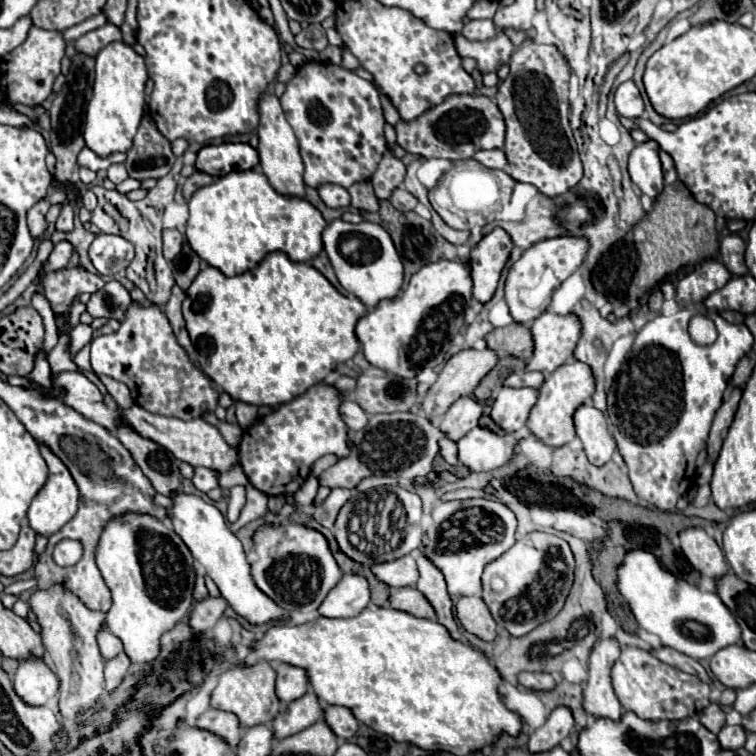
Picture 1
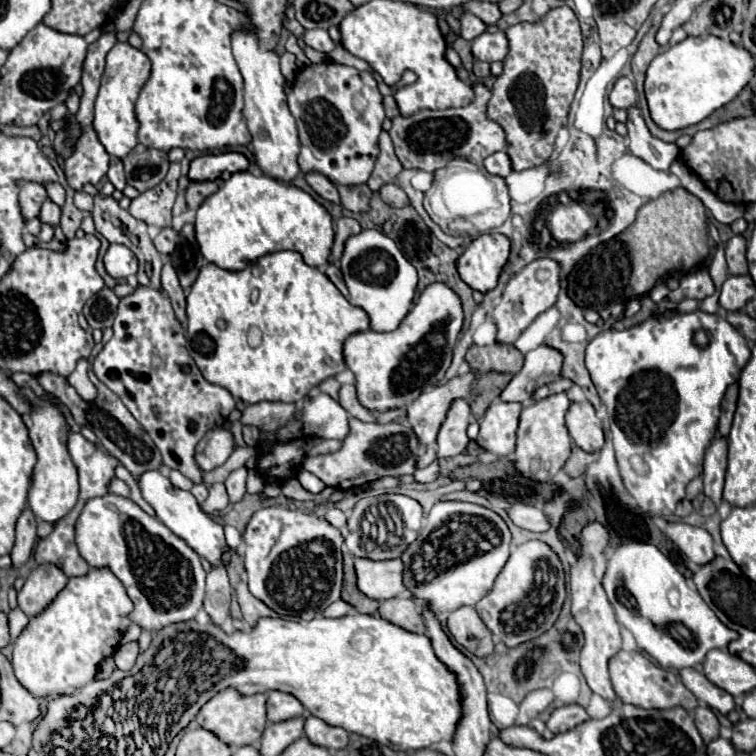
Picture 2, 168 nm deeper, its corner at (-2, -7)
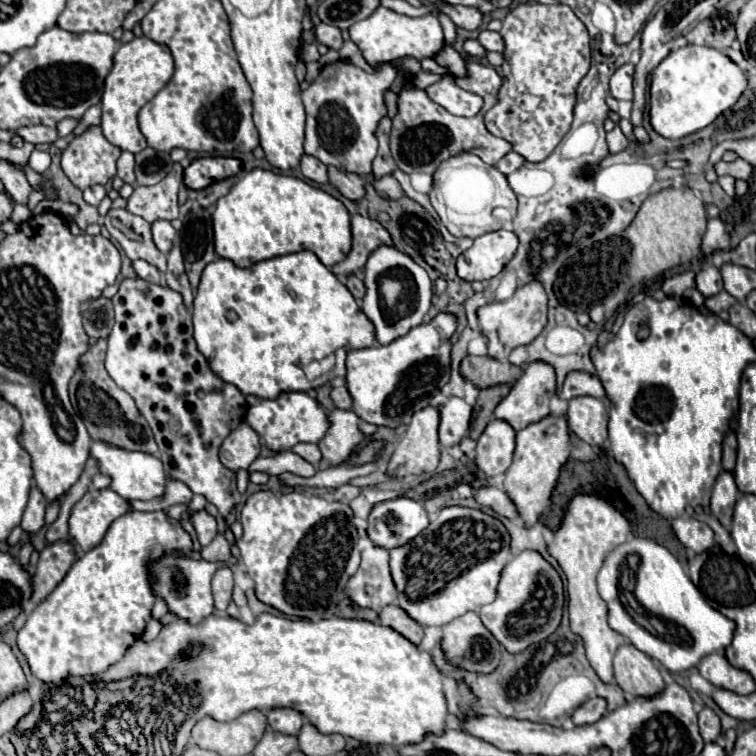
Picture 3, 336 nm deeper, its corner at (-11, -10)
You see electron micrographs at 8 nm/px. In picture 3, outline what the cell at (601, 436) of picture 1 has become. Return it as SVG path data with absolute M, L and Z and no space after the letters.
M572 398L568 406L568 426L580 440L600 448L608 438L608 410L598 398Z

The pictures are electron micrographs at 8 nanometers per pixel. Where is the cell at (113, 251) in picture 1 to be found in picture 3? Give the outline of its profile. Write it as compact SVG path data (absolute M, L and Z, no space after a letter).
M134 260L134 262L132 262L132 268L136 270L136 274L138 274L142 280L148 280L148 282L154 282L154 284L160 282L160 272L158 272L152 264L148 264L148 262L144 262L144 260Z

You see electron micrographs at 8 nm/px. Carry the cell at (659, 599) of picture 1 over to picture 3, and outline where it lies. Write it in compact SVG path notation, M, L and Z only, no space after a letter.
M632 538L614 548L598 572L598 590L608 604L610 628L626 636L638 650L646 652L652 660L658 660L670 672L686 672L696 668L704 656L722 652L732 642L736 624L706 602L700 590L686 576L682 564L670 554L668 548L656 544L654 540Z

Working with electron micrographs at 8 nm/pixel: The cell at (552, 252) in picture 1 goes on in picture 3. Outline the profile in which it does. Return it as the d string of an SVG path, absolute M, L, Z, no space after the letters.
M536 278L524 286L520 286L514 296L506 302L490 302L478 310L478 320L482 324L482 332L488 338L488 354L500 362L506 362L510 352L516 346L530 344L548 324L548 296L544 286L536 282Z

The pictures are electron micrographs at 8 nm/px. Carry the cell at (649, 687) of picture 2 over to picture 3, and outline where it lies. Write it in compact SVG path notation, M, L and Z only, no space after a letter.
M632 644L618 648L614 656L614 678L624 692L638 698L654 698L666 686L652 658Z

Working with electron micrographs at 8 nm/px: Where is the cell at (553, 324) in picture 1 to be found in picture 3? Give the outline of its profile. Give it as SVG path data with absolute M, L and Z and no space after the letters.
M532 362L516 380L510 394L498 404L496 416L522 430L550 414L550 398L556 394L556 370L548 362Z

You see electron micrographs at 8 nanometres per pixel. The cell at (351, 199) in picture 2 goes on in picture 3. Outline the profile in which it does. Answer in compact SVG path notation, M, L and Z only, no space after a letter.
M328 168L328 176L330 176L330 184L348 200L352 202L360 202L366 196L366 188L364 188L364 178L358 174L344 174L338 172L336 168Z

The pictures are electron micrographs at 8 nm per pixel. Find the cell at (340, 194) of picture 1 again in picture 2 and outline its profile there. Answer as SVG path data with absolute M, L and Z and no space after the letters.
M311 171L311 173L305 175L305 179L307 179L307 183L311 185L311 189L317 191L321 197L325 197L325 199L329 199L329 201L333 201L333 203L339 203L339 193L337 193L335 185L333 185L325 175Z

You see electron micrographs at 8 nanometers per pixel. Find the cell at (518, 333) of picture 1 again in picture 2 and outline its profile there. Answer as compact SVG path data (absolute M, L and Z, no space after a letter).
M493 343L489 347L473 345L465 355L465 361L477 375L489 371L515 375L519 373L519 367L523 367L523 359L525 357L513 345L501 345L501 343Z

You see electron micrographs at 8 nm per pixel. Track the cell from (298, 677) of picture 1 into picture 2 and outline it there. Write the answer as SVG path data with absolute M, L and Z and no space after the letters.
M269 691L267 693L267 719L273 723L279 721L287 721L293 717L301 717L305 711L305 707L287 693L281 691Z

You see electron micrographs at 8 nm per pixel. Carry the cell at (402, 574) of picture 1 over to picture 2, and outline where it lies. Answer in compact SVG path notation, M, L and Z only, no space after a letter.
M355 559L357 587L363 595L375 601L393 599L405 591L403 587L403 563L399 559L373 561L373 559Z

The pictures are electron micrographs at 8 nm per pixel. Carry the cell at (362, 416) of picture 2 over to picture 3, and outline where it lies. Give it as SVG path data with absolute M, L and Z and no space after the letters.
M346 386L334 388L330 396L332 396L334 404L336 404L340 410L352 410L352 396L348 394L348 388L346 388Z

